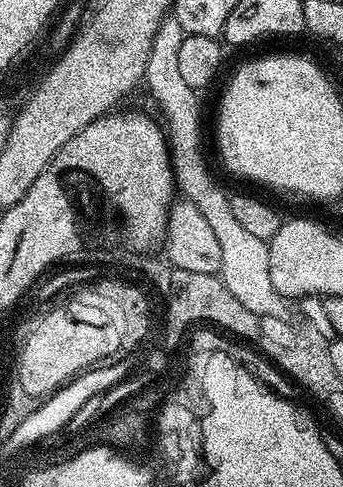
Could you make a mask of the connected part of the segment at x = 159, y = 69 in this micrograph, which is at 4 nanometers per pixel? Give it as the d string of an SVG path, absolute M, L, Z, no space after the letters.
M173 17L163 19L148 53L148 69L144 80L144 87L150 90L151 97L158 102L159 109L166 117L164 127L168 132L170 162L174 165L177 190L186 193L185 198L192 205L196 205L200 213L204 213L208 225L212 225L212 233L216 233L216 241L220 244L220 278L228 293L237 297L240 305L252 309L256 316L285 316L288 300L276 293L276 289L272 289L271 273L268 269L269 242L242 228L238 218L232 213L228 191L214 180L214 175L206 164L206 155L202 152L202 107L198 104L200 95L180 77L180 41L184 41L185 36L180 29L180 21Z

